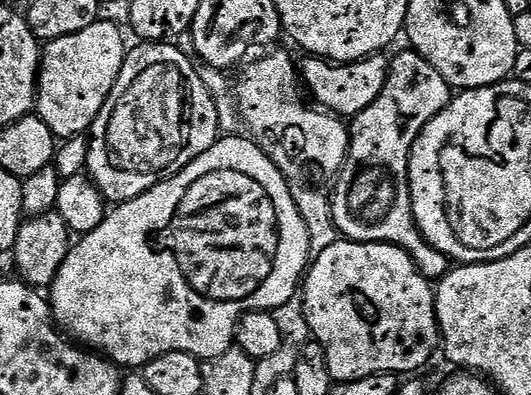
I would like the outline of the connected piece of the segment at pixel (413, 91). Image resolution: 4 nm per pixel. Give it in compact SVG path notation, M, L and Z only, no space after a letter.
M407 51L391 57L382 94L351 121L348 157L330 192L332 217L343 239L357 240L359 244L398 246L410 254L429 282L438 282L450 271L450 261L426 242L416 224L408 167L414 142L424 127L454 99L454 90L419 52Z

